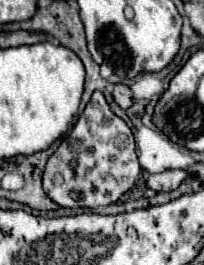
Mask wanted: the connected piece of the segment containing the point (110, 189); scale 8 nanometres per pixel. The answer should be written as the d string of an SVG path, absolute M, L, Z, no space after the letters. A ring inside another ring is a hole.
M94 91L74 129L62 139L58 149L48 159L42 175L42 189L60 207L96 209L116 203L136 185L138 175L140 165L132 129L110 111L104 95Z

